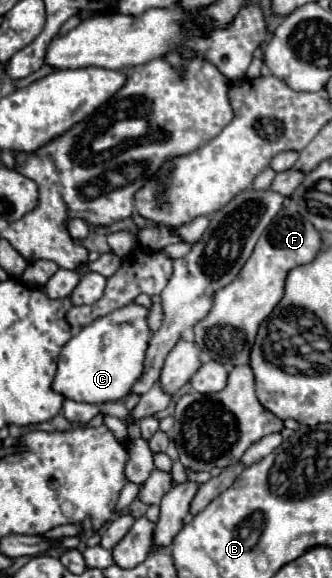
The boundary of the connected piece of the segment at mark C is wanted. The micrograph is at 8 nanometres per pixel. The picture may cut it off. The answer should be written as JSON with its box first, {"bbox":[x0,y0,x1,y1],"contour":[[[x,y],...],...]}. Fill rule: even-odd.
{"bbox":[53,304,151,404],"contour":[[[127,304],[107,316],[81,328],[61,350],[53,390],[63,398],[87,404],[121,400],[143,372],[143,356],[151,330],[147,326],[147,308]]]}

